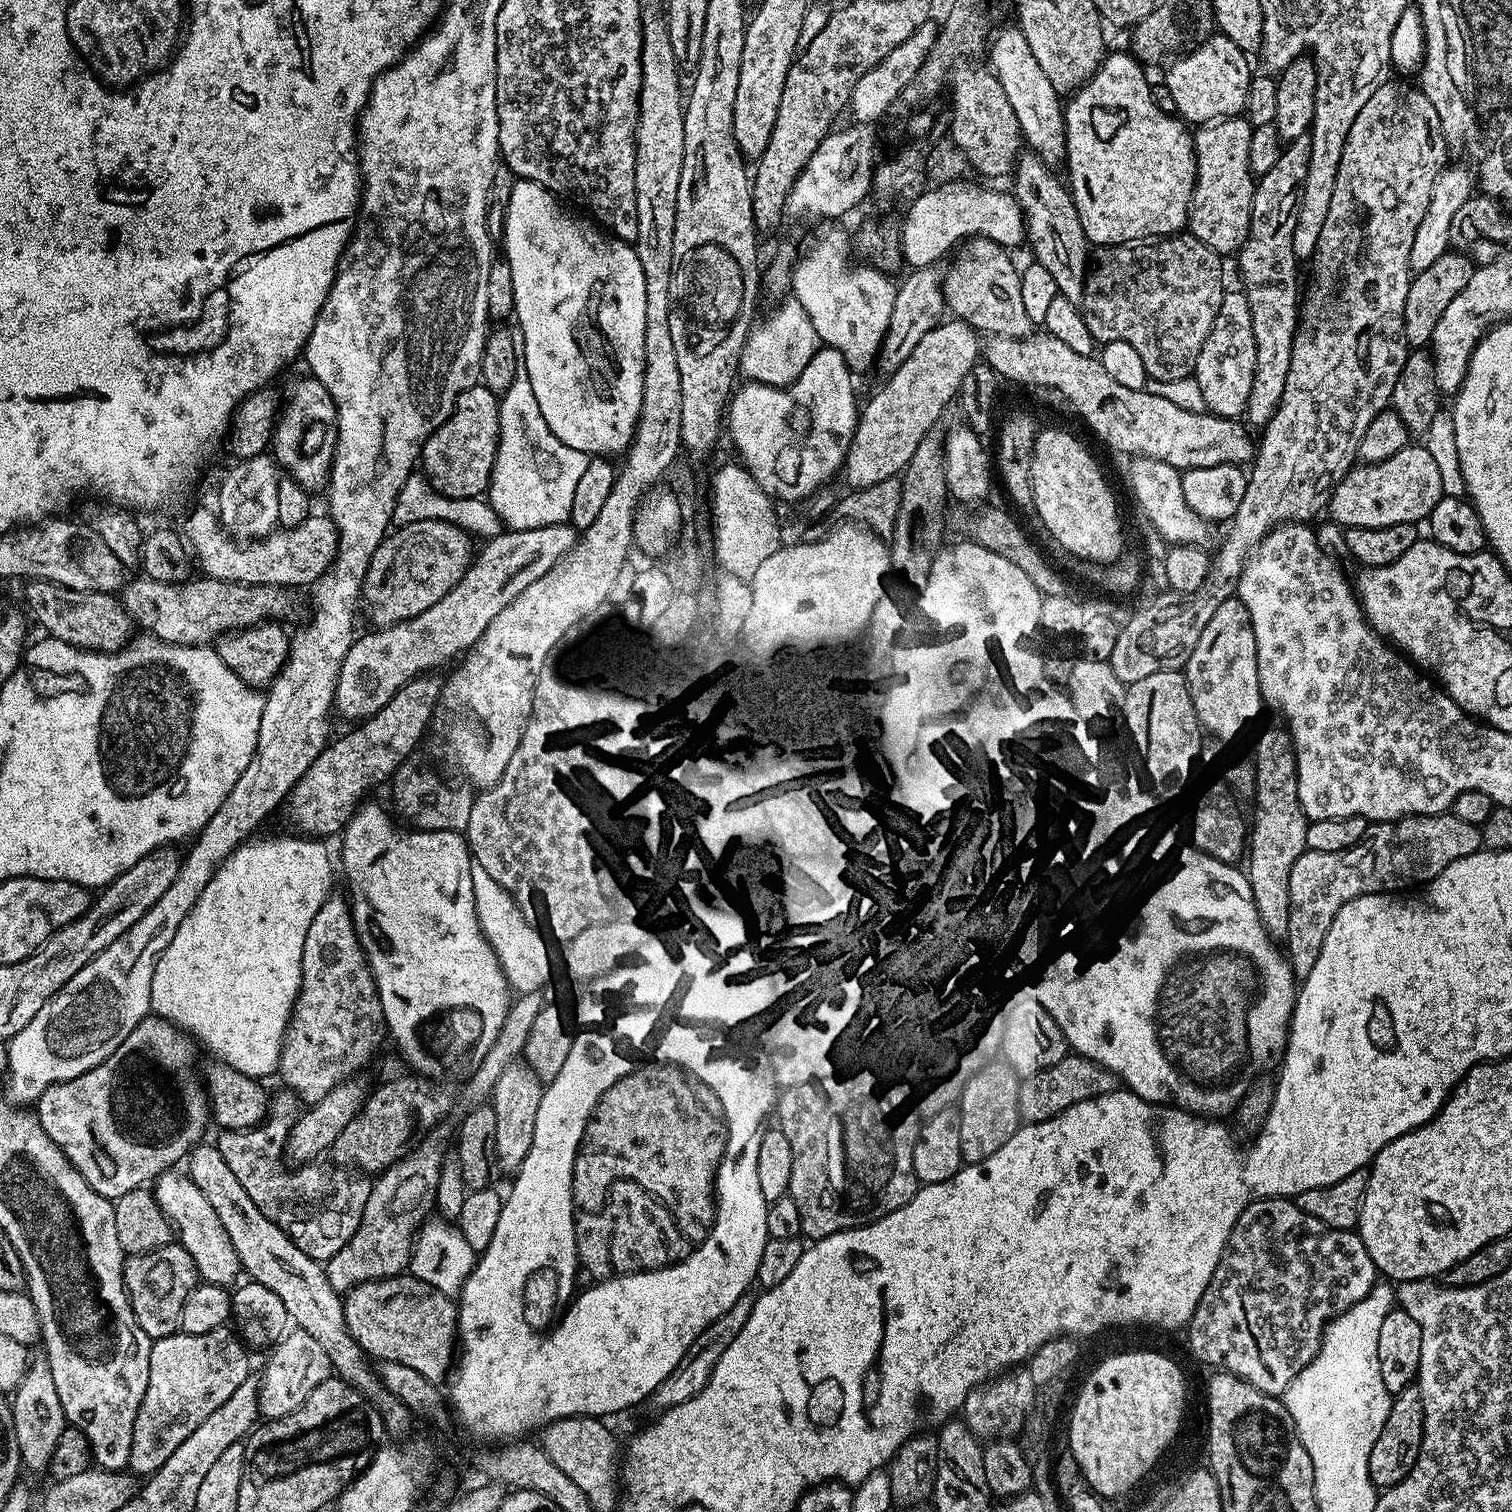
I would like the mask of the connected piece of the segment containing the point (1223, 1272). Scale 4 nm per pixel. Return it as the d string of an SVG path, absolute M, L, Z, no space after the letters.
M1270 1196L1253 1200L1247 1210L1238 1218L1230 1238L1227 1239L1223 1253L1220 1255L1218 1266L1215 1267L1214 1274L1211 1275L1210 1282L1207 1283L1206 1290L1203 1291L1202 1298L1199 1299L1199 1304L1186 1326L1190 1350L1202 1363L1210 1365L1210 1368L1222 1367L1225 1372L1234 1372L1249 1380L1258 1390L1279 1397L1288 1389L1292 1379L1316 1357L1316 1351L1320 1349L1324 1337L1326 1323L1335 1313L1344 1312L1356 1302L1361 1301L1373 1288L1377 1278L1377 1266L1370 1258L1359 1233L1351 1229L1327 1228L1321 1220L1306 1214L1288 1198Z

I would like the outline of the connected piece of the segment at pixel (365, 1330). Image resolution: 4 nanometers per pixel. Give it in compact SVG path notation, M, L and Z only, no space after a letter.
M411 1274L367 1280L343 1297L344 1317L360 1349L377 1361L402 1362L433 1382L447 1377L458 1352L458 1304Z

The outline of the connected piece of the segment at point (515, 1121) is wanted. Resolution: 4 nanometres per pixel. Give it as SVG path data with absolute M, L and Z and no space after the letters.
M517 1058L510 1062L510 1066L506 1066L506 1070L502 1070L502 1078L498 1078L498 1082L492 1091L491 1105L494 1110L494 1146L496 1147L496 1160L498 1168L508 1174L514 1174L522 1166L522 1162L526 1158L526 1154L530 1154L530 1146L534 1142L534 1122L538 1122L538 1106L542 1102L542 1094L546 1087L545 1081L538 1078L538 1074L528 1065L523 1058Z

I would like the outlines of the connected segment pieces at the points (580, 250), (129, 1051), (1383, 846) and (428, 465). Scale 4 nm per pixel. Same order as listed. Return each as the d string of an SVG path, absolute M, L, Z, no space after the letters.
M517 179L510 190L508 207L504 210L504 242L502 251L510 262L510 274L514 274L514 320L520 323L519 339L522 344L522 363L534 389L534 398L546 426L566 446L589 454L611 457L612 452L623 454L632 443L632 434L642 410L642 386L644 385L644 347L646 346L646 278L642 278L642 262L638 262L635 247L629 241L617 240L595 223L587 224L576 216L571 216L553 193L532 180Z
M149 1014L142 1022L138 1022L138 1026L134 1026L134 1030L130 1030L130 1034L120 1043L118 1050L114 1050L114 1054L110 1054L102 1063L78 1078L61 1084L52 1084L40 1095L40 1099L35 1101L34 1111L40 1117L40 1124L46 1130L48 1137L60 1147L64 1157L76 1167L78 1174L82 1174L82 1178L86 1178L91 1188L98 1190L98 1194L102 1194L107 1200L115 1202L122 1194L130 1194L130 1190L155 1181L161 1172L167 1172L173 1166L179 1165L176 1163L179 1160L181 1163L188 1153L201 1143L203 1136L200 1135L207 1130L208 1124L210 1125L210 1100L201 1081L197 1077L197 1081L192 1077L192 1067L196 1064L196 1048L198 1049L197 1041L183 1028L176 1027L162 1016Z
M1451 814L1435 816L1403 816L1401 820L1381 820L1373 823L1368 835L1361 838L1352 848L1346 850L1304 850L1299 853L1294 866L1290 868L1289 900L1288 900L1288 932L1286 935L1286 955L1292 966L1292 975L1303 978L1314 970L1314 962L1318 962L1318 954L1322 942L1326 938L1326 930L1330 930L1330 922L1334 922L1334 914L1359 896L1369 896L1379 892L1403 893L1413 886L1423 886L1433 880L1450 862L1458 862L1458 858L1466 858L1470 854L1481 851L1480 829L1470 822L1462 822L1462 818Z
M480 382L456 397L456 405L446 423L429 435L422 449L423 475L442 496L453 500L480 498L492 483L492 467L496 461L496 444L500 441L500 401L498 396Z

